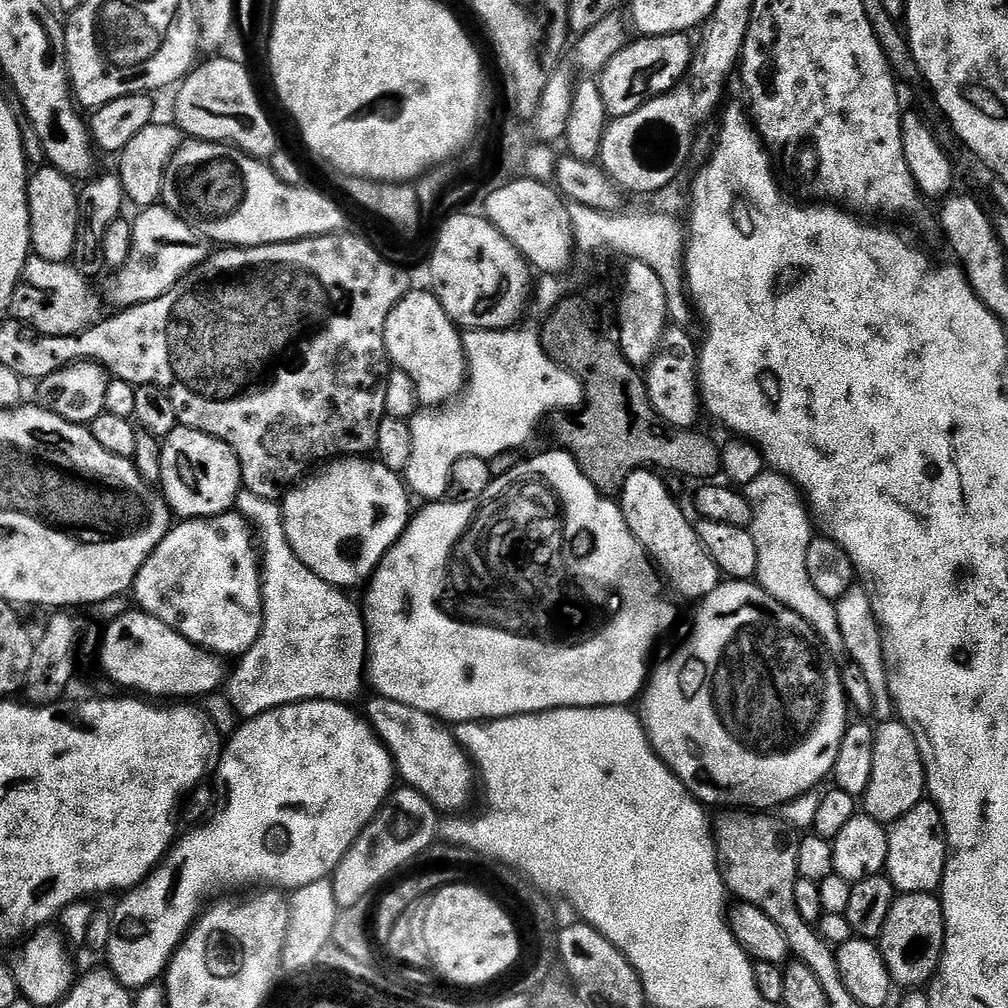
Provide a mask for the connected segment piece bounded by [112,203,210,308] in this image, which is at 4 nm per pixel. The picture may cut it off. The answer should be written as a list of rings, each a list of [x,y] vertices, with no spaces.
[[[163,203],[145,208],[139,215],[132,220],[130,254],[115,273],[116,285],[112,288],[112,300],[120,308],[131,308],[133,304],[150,302],[166,294],[166,290],[173,288],[210,255],[209,245],[204,237],[196,233],[195,227],[173,214]]]

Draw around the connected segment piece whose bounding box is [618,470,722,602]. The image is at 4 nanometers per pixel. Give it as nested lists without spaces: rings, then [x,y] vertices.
[[[652,470],[630,473],[618,493],[618,503],[632,537],[645,553],[648,551],[656,559],[655,567],[662,573],[663,579],[672,583],[673,590],[682,599],[699,602],[722,583],[722,573],[714,558],[710,558],[706,546],[702,546],[696,524],[680,513],[671,490],[659,478]]]

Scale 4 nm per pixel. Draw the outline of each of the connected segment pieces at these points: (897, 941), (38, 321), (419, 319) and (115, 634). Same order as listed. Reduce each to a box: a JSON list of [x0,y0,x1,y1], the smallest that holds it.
[[878,892,944,990],[11,254,97,336],[384,291,468,406],[100,610,226,696]]

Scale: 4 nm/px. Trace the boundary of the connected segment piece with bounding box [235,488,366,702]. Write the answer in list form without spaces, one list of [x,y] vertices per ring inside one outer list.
[[[241,489],[241,492],[236,497],[235,507],[237,512],[248,520],[250,524],[257,530],[259,539],[262,538],[262,568],[265,572],[266,579],[262,584],[262,591],[264,593],[264,622],[263,630],[260,631],[260,637],[256,640],[254,646],[247,653],[250,656],[256,656],[256,664],[260,664],[260,668],[276,668],[276,672],[280,672],[280,676],[284,676],[284,684],[296,684],[296,688],[304,688],[304,700],[334,700],[337,702],[351,701],[351,697],[359,690],[362,680],[364,680],[365,674],[360,669],[362,664],[362,648],[366,643],[364,636],[364,624],[363,618],[360,614],[357,614],[352,601],[345,593],[337,588],[335,585],[327,583],[324,579],[318,578],[316,574],[296,554],[294,554],[293,548],[290,546],[288,539],[286,538],[283,509],[277,501],[268,500],[258,497],[252,491],[248,489]]]

